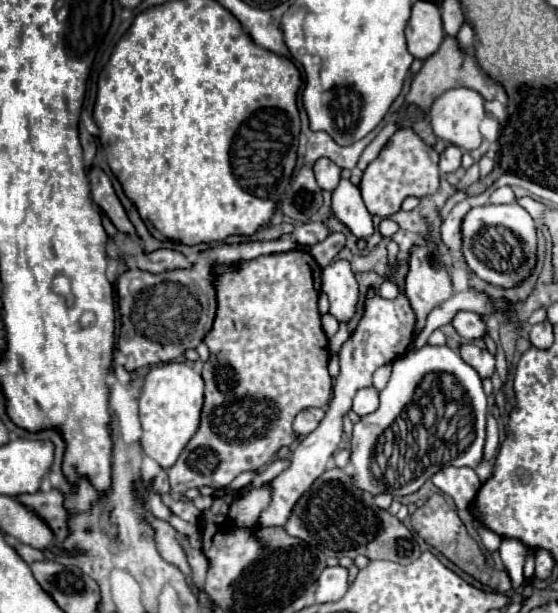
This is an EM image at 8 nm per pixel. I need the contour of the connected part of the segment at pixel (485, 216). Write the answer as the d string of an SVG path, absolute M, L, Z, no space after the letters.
M518 202L504 206L488 204L472 208L466 214L462 232L464 232L462 250L466 262L476 272L478 278L498 288L514 288L532 274L536 266L536 246L538 246L536 224L534 218Z

